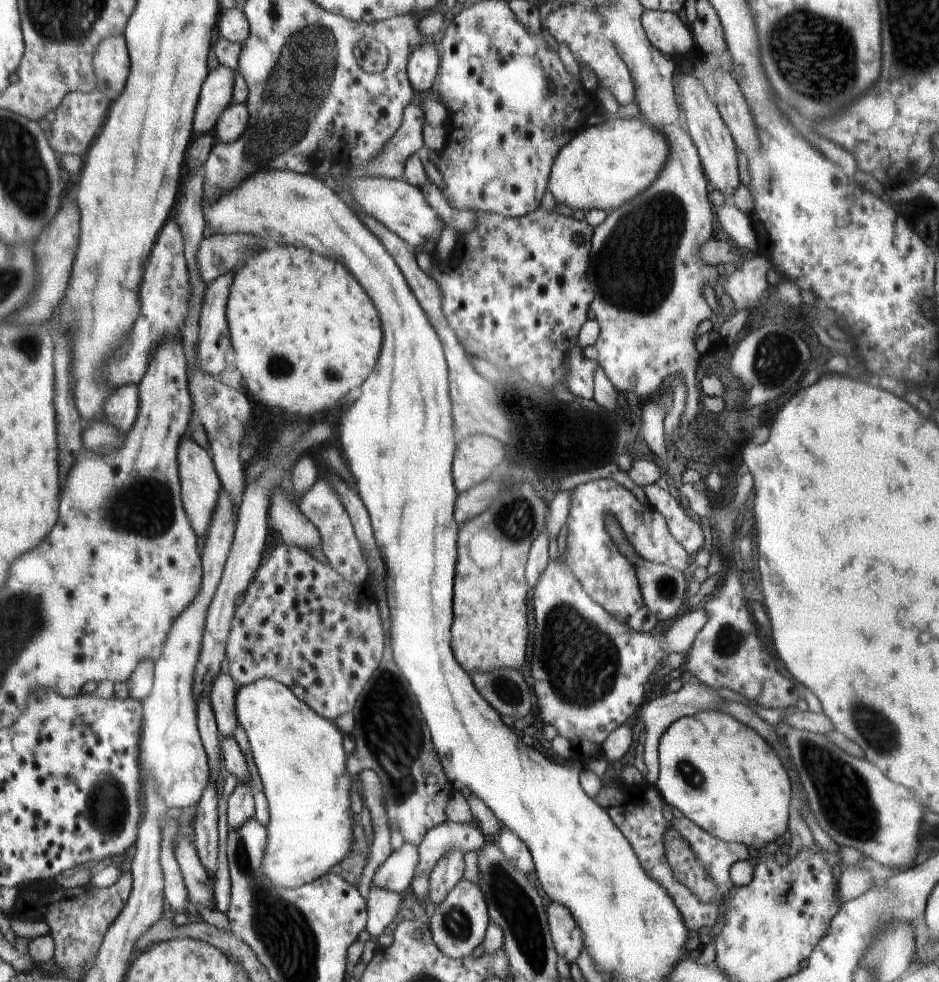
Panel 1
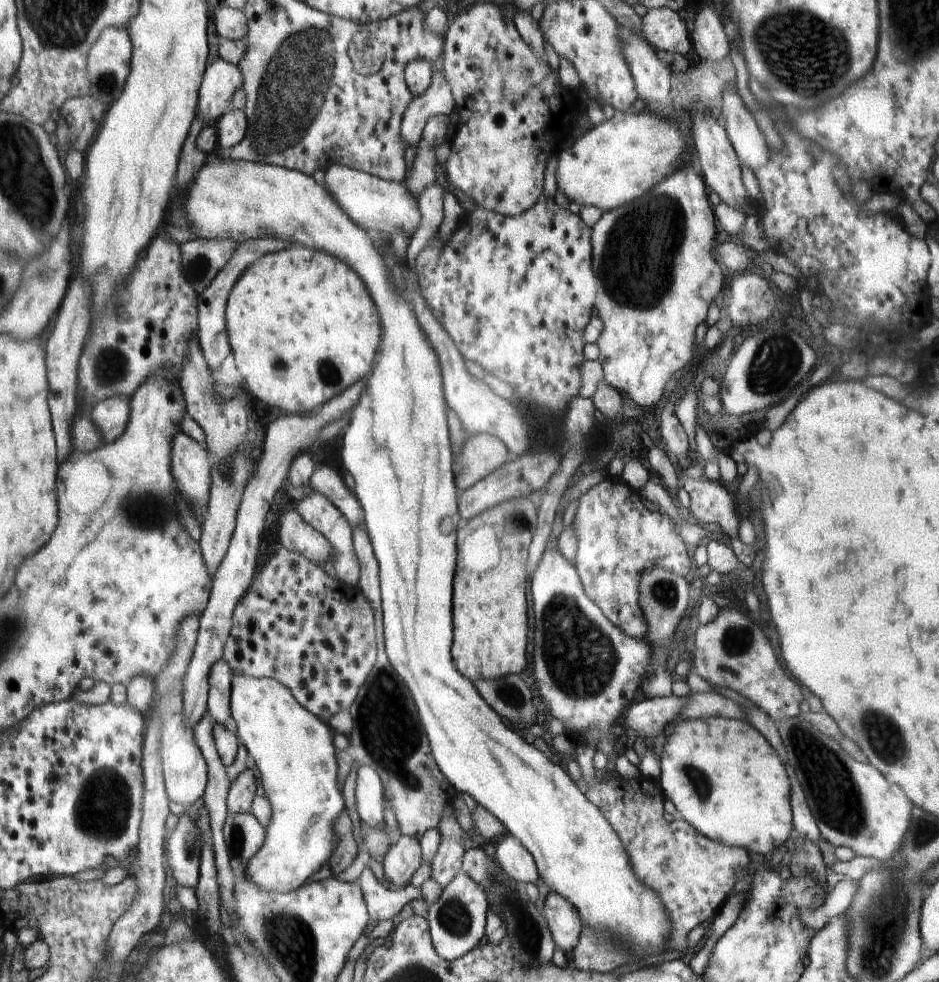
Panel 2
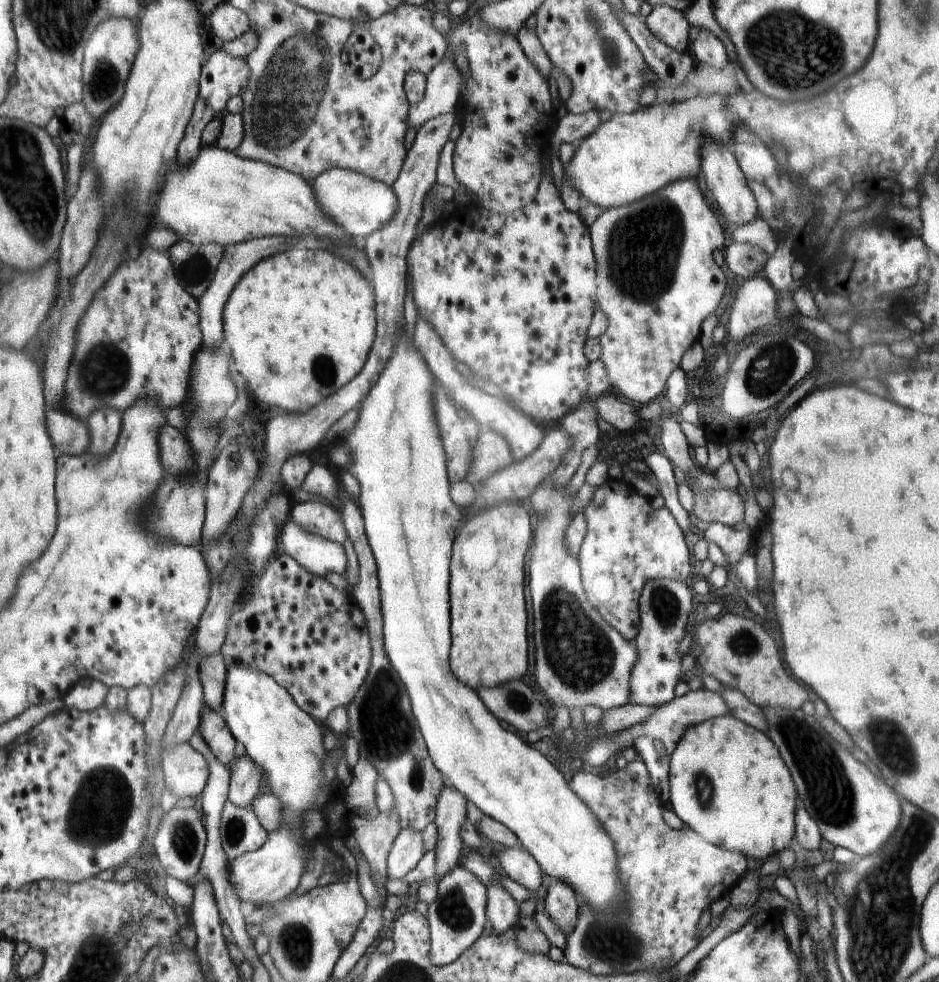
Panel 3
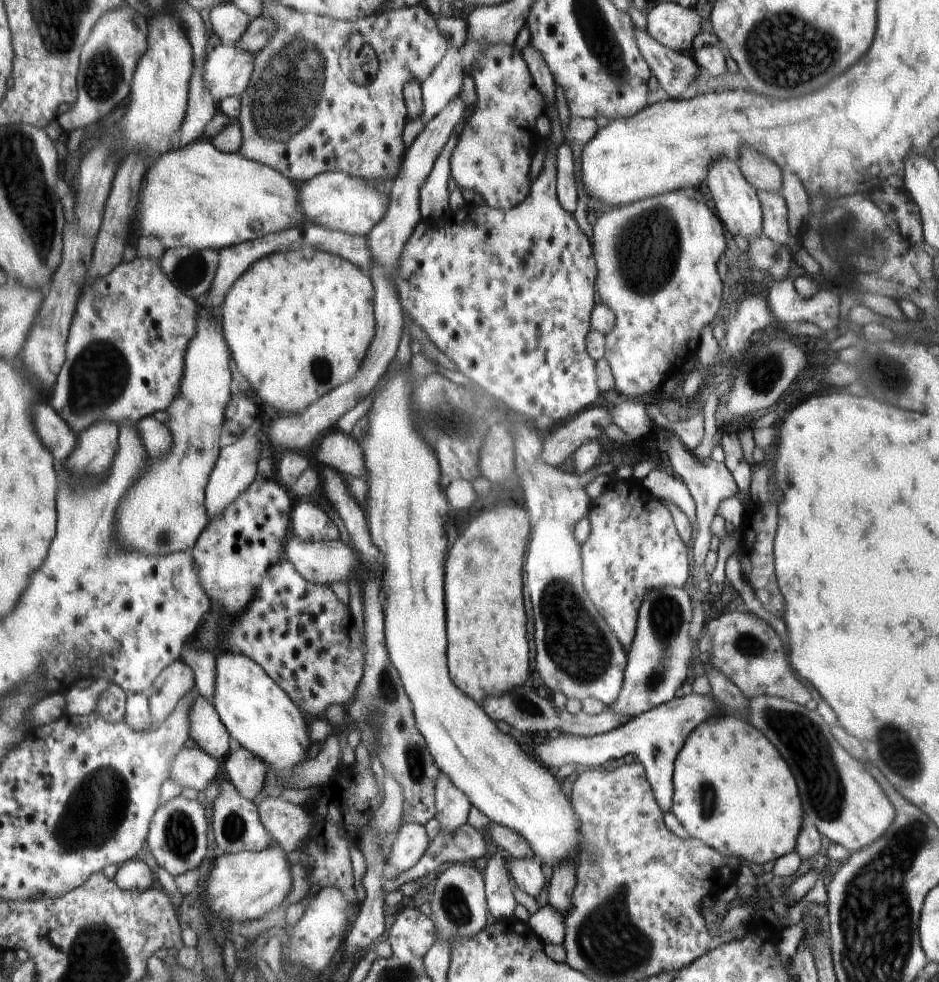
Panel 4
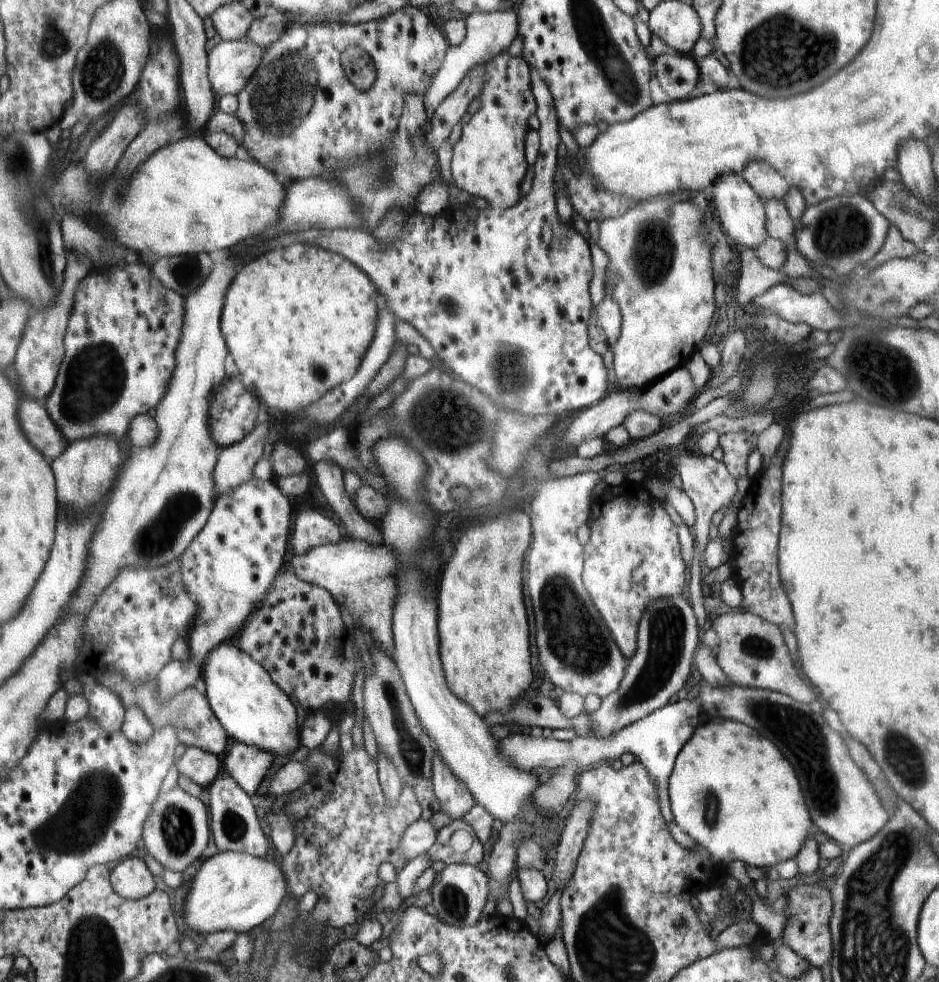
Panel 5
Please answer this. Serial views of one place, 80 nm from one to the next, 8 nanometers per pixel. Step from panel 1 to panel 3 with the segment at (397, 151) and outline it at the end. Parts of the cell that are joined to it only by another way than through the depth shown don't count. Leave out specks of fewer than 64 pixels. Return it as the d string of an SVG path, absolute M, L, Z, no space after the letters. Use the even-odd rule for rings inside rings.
M444 59L425 77L425 93L422 100L409 105L408 128L421 127L439 114L457 113L461 97L461 74L457 66L450 59Z

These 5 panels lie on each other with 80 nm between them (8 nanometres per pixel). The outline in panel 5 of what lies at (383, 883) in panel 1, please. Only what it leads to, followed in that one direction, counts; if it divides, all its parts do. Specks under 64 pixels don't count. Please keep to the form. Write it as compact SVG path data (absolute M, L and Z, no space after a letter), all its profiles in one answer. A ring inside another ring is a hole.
M420 818L414 825L410 826L403 834L401 841L401 851L408 860L416 858L425 852L434 844L438 830L431 826L429 820Z

